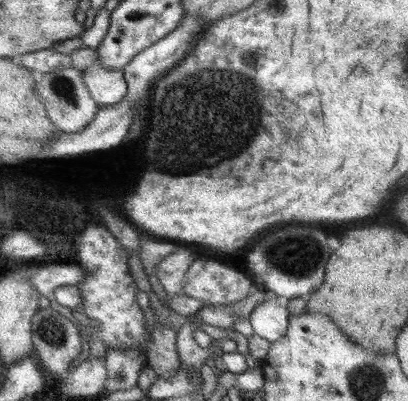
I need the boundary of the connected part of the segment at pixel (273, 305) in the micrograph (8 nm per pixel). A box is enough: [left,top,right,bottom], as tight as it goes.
[250,292,289,342]

